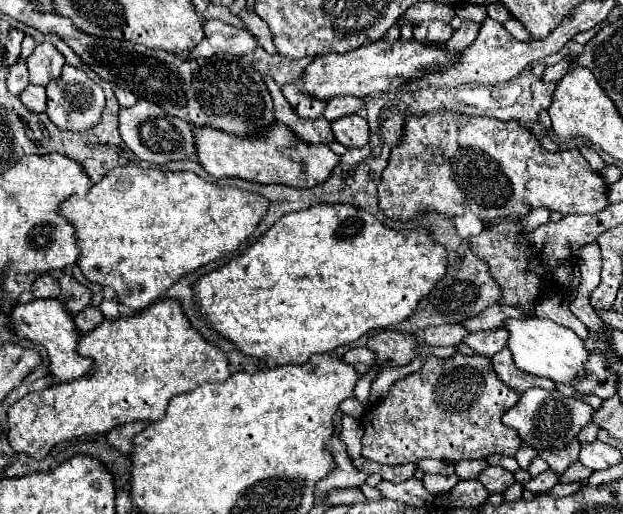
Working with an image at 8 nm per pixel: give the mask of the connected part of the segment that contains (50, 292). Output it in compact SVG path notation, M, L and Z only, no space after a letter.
M43 274L33 282L31 292L35 298L57 298L59 296L59 284L55 278Z

